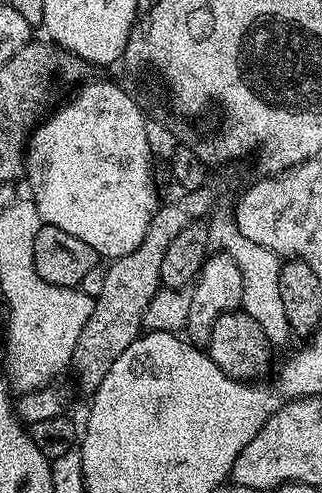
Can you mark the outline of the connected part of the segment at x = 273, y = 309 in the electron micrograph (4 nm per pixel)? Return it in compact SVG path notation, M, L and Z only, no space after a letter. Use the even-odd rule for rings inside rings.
M213 218L211 220L213 223L210 223L210 243L213 248L234 257L238 269L242 269L243 311L250 317L254 317L254 321L258 321L258 325L262 325L262 333L266 333L269 343L279 345L279 343L286 342L287 339L291 340L293 333L286 321L286 309L282 309L282 293L278 293L281 256L244 237L231 218L215 219Z

